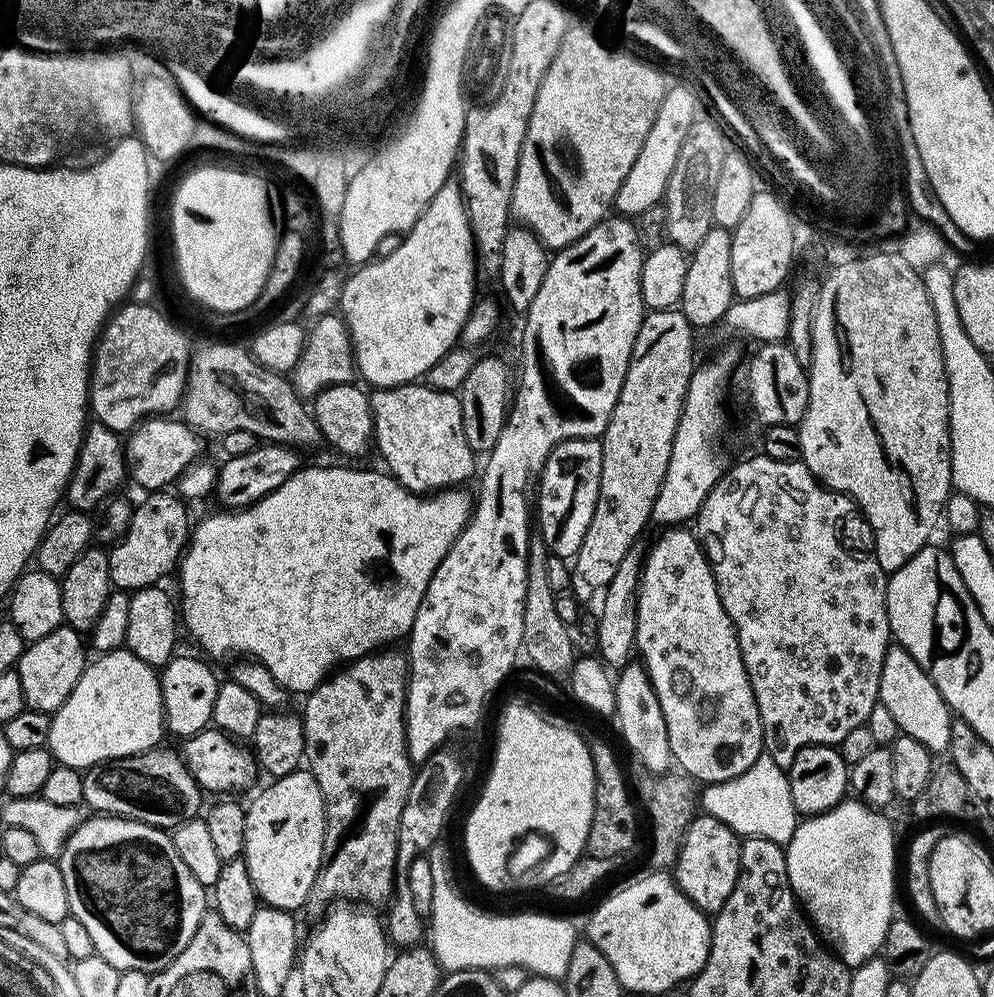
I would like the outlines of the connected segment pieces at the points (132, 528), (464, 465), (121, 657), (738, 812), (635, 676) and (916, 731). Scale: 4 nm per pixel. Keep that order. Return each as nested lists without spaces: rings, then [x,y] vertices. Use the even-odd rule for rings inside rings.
[[[156,490],[132,510],[129,528],[108,552],[109,578],[116,590],[135,590],[159,585],[168,571],[175,569],[190,539],[188,508],[179,495]]]
[[[413,382],[397,388],[377,388],[371,393],[370,399],[375,447],[380,447],[380,452],[388,463],[387,471],[396,477],[403,488],[417,494],[435,494],[441,490],[467,485],[472,471],[473,476],[477,471],[478,460],[470,450],[466,434],[462,430],[462,406],[456,392],[439,392],[423,382]]]
[[[117,650],[97,655],[84,669],[70,698],[66,698],[66,702],[52,716],[50,738],[46,747],[56,764],[87,770],[113,760],[121,760],[123,756],[137,756],[140,752],[148,752],[161,743],[160,735],[165,735],[165,732],[164,703],[157,669],[142,662],[142,658],[130,651]]]
[[[761,754],[750,770],[729,780],[707,785],[699,793],[698,800],[707,815],[725,823],[740,838],[757,836],[787,845],[798,823],[794,798],[790,798],[788,773],[766,754]]]
[[[629,662],[619,669],[616,682],[616,715],[614,723],[620,727],[624,744],[640,759],[640,764],[652,774],[664,774],[673,767],[672,751],[666,734],[666,718],[658,702],[656,688],[647,668],[640,662]],[[620,672],[620,676],[619,676]]]
[[[890,646],[886,650],[886,658],[882,662],[882,678],[880,679],[880,698],[878,703],[890,710],[894,722],[898,722],[903,735],[922,742],[933,754],[947,753],[950,746],[950,726],[954,716],[947,702],[942,698],[938,686],[928,676],[906,649]]]

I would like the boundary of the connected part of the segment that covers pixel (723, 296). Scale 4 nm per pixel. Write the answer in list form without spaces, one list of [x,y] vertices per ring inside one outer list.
[[[712,227],[706,230],[702,242],[691,249],[688,269],[686,270],[686,286],[682,286],[682,298],[678,308],[685,318],[692,323],[693,329],[708,328],[711,324],[719,325],[724,319],[726,310],[734,302],[734,278],[730,278],[730,246],[732,232],[727,228]]]

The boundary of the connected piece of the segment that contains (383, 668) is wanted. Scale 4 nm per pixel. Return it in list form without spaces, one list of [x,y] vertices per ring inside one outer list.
[[[392,646],[385,647],[383,650],[377,650],[374,652],[369,652],[366,656],[360,656],[358,659],[345,663],[343,667],[339,669],[335,674],[329,675],[325,678],[318,687],[313,688],[311,692],[307,693],[306,699],[308,700],[304,704],[304,712],[302,711],[302,719],[304,721],[304,733],[306,734],[306,746],[304,747],[304,758],[306,761],[307,771],[311,772],[313,778],[318,782],[318,790],[322,790],[322,798],[324,799],[324,818],[326,821],[326,836],[329,841],[340,840],[336,844],[336,849],[331,849],[330,855],[327,857],[326,863],[323,868],[321,868],[318,878],[314,882],[314,886],[310,890],[308,895],[308,903],[306,905],[306,912],[310,915],[316,916],[315,918],[320,918],[325,915],[326,909],[333,903],[332,896],[340,896],[336,898],[360,898],[356,896],[363,896],[363,901],[370,904],[375,904],[374,902],[380,902],[381,905],[387,905],[394,892],[394,869],[396,867],[396,851],[398,850],[398,826],[400,825],[400,819],[402,818],[402,806],[406,806],[406,798],[410,794],[410,786],[412,785],[412,778],[414,775],[414,765],[412,759],[408,757],[408,747],[406,746],[406,734],[404,733],[404,703],[406,702],[406,694],[408,693],[408,657],[403,651],[395,652],[397,649]]]

